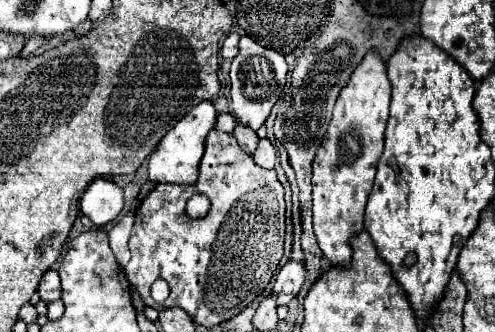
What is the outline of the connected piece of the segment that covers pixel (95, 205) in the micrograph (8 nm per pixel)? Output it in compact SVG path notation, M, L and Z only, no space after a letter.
M97 178L89 184L81 196L81 212L95 224L105 226L115 220L123 210L123 190L105 178Z

